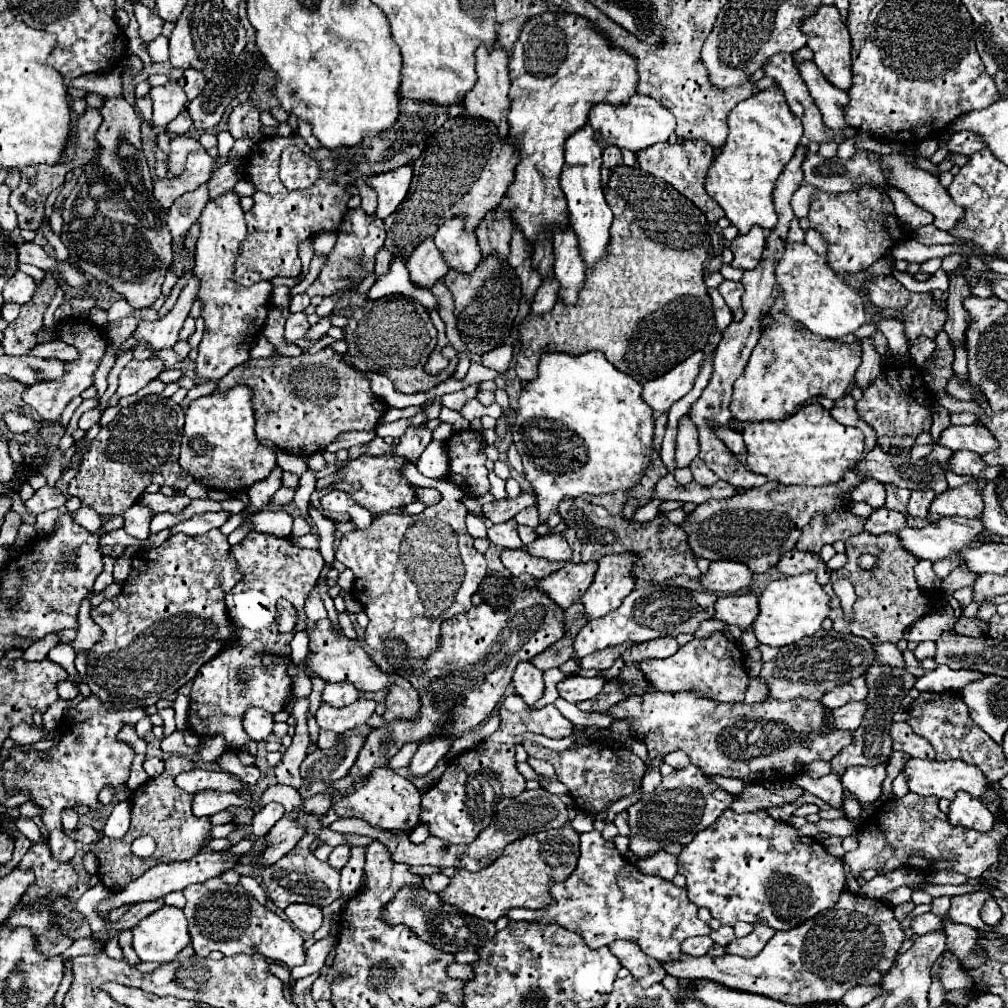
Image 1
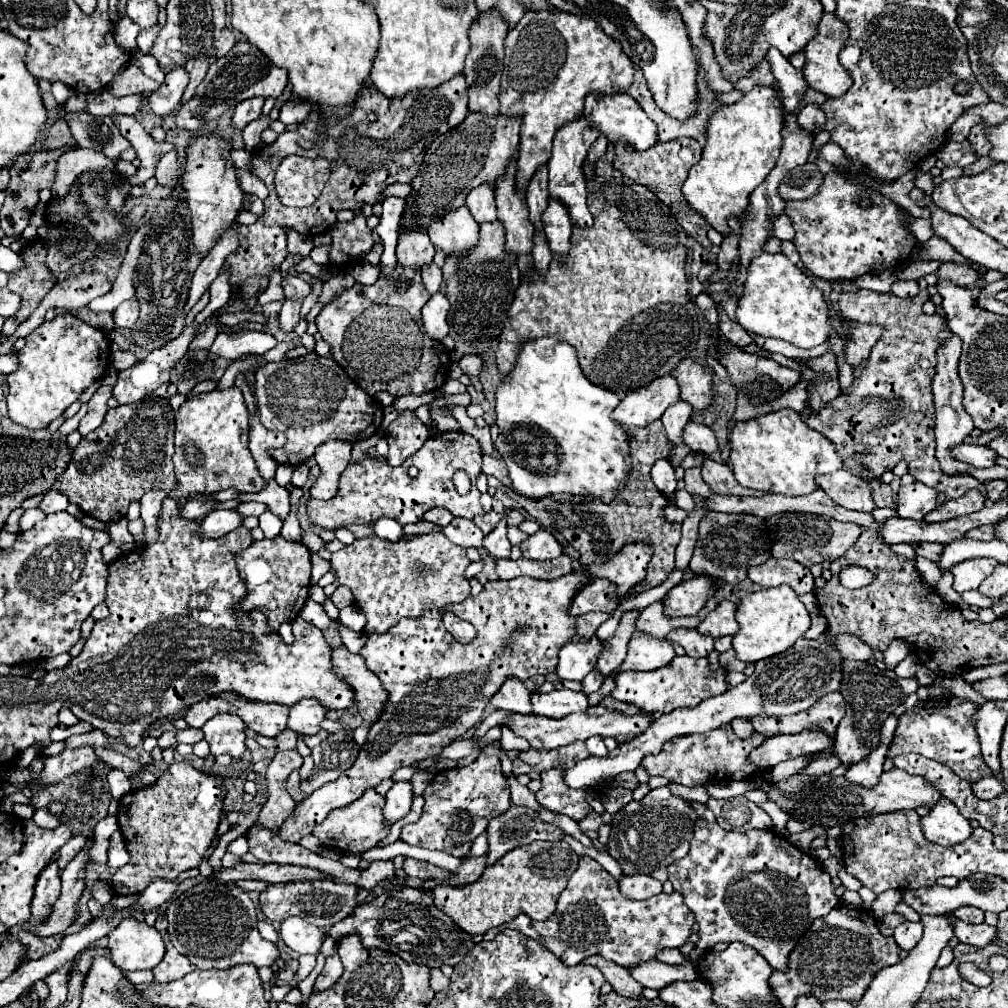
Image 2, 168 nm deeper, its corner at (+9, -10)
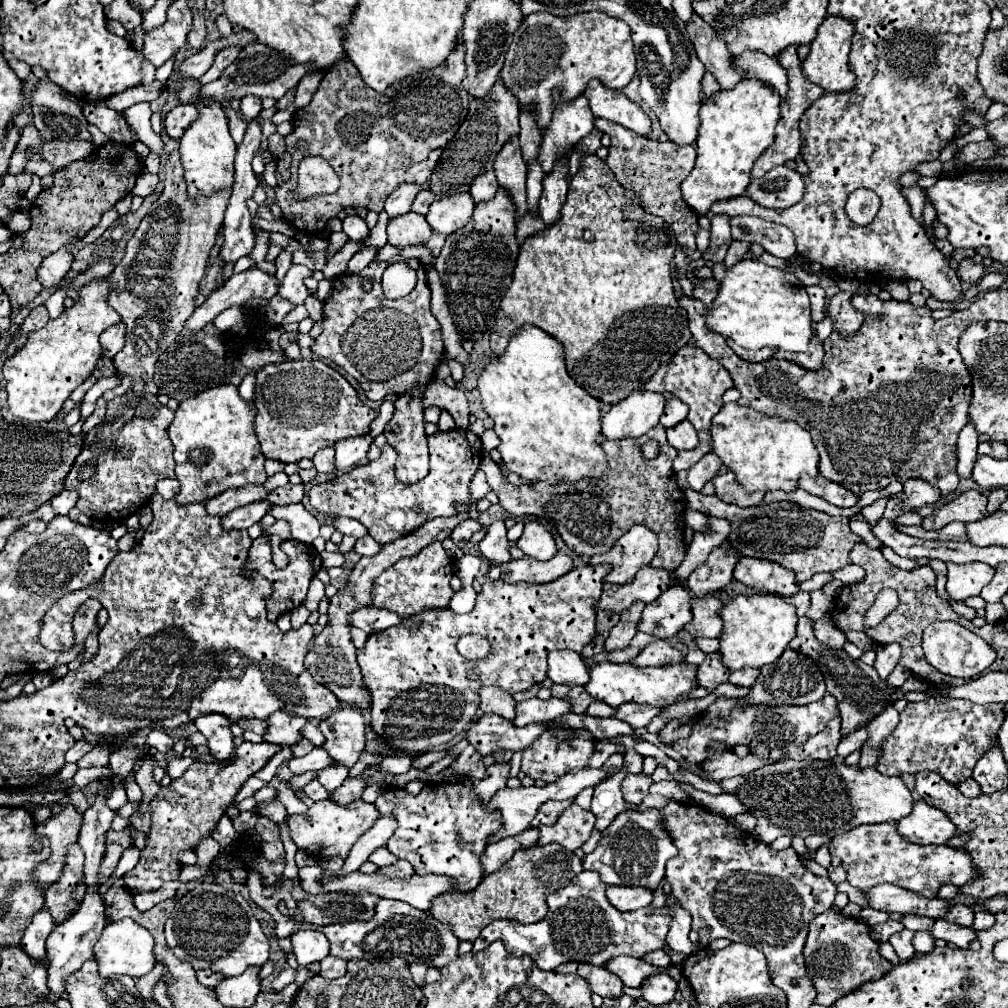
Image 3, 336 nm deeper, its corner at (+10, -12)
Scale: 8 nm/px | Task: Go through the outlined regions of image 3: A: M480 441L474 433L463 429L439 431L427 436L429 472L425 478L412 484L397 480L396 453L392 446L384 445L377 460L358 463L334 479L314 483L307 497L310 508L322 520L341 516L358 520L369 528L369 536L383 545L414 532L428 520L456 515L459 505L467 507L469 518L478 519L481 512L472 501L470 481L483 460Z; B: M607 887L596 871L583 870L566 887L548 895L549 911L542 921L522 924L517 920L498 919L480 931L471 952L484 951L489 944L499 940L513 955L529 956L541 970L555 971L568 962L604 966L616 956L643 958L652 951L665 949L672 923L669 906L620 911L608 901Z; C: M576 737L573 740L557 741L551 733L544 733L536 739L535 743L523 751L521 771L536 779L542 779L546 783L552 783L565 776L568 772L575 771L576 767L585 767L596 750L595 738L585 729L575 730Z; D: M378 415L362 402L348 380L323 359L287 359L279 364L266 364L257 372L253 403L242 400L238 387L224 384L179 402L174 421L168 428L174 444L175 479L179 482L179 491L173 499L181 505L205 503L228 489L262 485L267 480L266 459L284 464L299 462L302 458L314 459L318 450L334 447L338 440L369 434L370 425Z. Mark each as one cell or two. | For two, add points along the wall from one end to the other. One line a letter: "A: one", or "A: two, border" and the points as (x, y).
A: one
B: one
C: one
D: two, border (253, 403), (255, 412), (254, 432), (261, 453), (266, 458)

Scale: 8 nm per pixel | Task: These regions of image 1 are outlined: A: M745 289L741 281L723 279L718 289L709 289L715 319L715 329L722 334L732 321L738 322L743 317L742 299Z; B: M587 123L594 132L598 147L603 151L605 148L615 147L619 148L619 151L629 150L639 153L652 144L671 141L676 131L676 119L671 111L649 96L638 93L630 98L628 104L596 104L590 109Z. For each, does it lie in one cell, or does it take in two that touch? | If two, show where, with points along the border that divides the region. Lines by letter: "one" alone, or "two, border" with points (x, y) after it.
A: two, border (718, 289), (719, 294), (732, 313), (733, 320)
B: one

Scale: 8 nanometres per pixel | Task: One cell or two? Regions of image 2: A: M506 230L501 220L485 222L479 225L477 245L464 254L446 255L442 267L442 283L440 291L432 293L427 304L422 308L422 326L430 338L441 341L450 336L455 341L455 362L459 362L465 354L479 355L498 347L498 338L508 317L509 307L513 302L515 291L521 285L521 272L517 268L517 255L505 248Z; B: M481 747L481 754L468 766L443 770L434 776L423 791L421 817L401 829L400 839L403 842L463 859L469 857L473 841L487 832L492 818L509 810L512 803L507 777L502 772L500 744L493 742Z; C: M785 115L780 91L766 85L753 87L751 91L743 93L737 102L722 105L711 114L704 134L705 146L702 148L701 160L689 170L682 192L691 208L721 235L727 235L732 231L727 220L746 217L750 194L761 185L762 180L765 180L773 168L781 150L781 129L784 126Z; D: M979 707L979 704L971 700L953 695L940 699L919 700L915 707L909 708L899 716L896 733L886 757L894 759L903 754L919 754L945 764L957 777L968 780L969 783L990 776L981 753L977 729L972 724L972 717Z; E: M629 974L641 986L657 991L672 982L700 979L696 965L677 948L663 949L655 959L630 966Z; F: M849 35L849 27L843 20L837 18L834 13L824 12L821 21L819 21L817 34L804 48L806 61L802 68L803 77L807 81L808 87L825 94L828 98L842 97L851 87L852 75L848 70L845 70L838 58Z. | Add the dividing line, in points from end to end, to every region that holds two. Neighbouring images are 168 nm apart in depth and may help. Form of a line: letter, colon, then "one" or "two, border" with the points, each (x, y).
A: two, border (439, 291), (449, 302), (446, 317), (448, 334)
B: one
C: one
D: one
E: two, border (655, 959), (670, 964), (687, 960)
F: one

